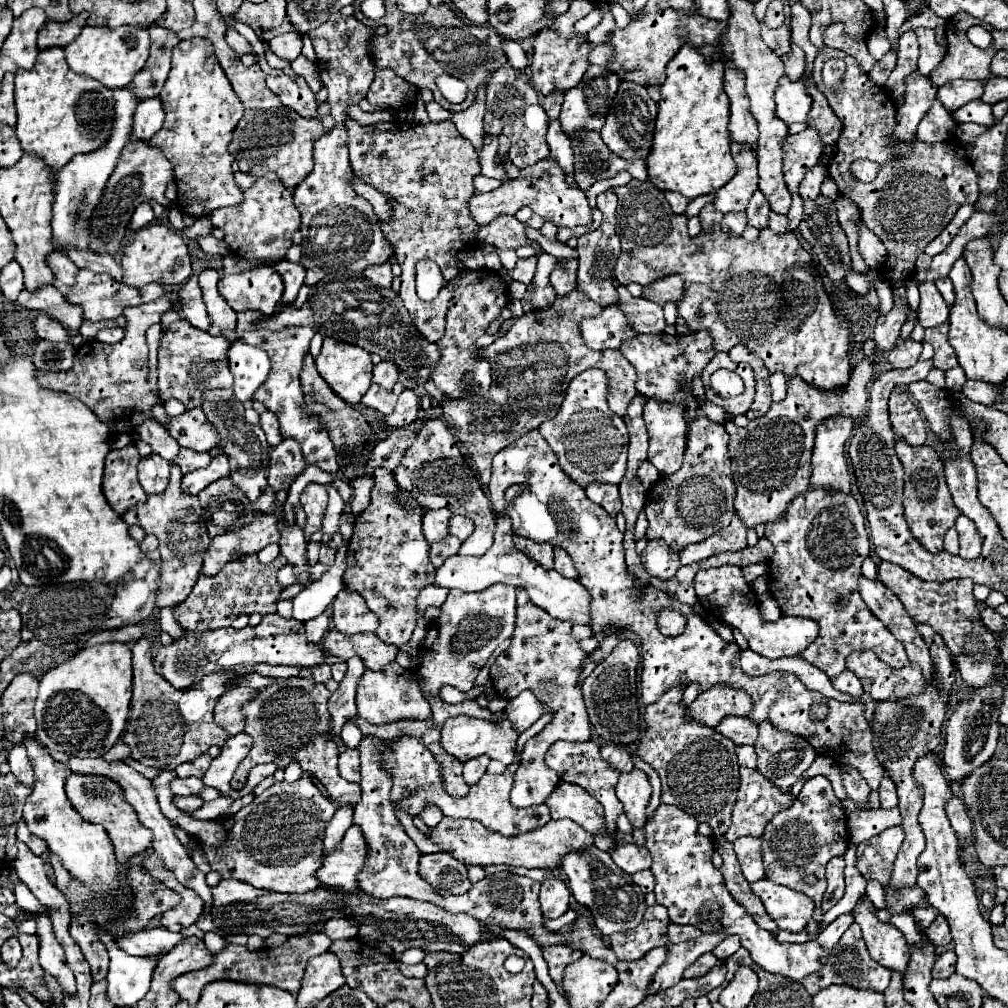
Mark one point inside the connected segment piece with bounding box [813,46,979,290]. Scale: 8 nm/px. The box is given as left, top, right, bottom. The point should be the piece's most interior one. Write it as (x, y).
(920, 186)

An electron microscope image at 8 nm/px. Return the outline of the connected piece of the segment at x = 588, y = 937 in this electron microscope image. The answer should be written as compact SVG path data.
M577 916L577 920L571 926L569 938L567 938L571 948L577 948L585 954L591 954L593 958L599 958L611 966L615 966L617 962L621 962L615 952L611 950L611 946L605 946L605 942L601 940L601 936L593 934L593 928L589 924L589 920L585 916Z

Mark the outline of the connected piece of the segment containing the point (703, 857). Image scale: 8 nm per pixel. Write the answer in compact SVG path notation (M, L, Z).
M659 804L653 816L645 822L645 848L653 856L651 872L655 874L655 894L657 904L663 904L669 912L669 920L677 924L691 924L699 930L725 930L729 934L737 934L741 938L741 946L749 950L751 960L771 974L779 974L793 982L801 982L805 976L821 970L829 958L831 948L839 942L841 934L855 920L853 914L843 914L835 922L831 922L817 942L803 944L781 944L771 932L759 928L753 918L739 906L725 888L721 870L711 864L713 840L705 838L697 830L697 818L679 810L677 806Z

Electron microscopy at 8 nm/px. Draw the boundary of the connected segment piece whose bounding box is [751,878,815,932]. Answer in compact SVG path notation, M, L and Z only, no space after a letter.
M765 878L751 884L751 890L765 904L767 914L777 922L779 928L789 932L801 932L807 926L807 920L813 918L815 902L801 892L793 892L781 884L773 884Z

